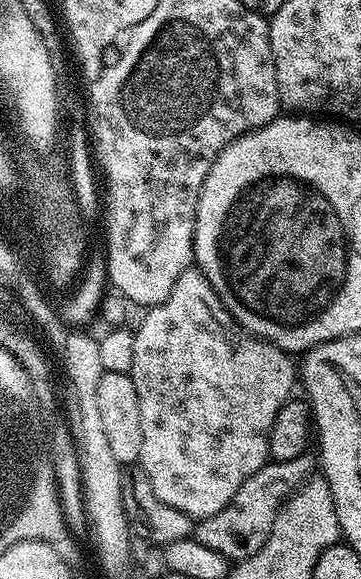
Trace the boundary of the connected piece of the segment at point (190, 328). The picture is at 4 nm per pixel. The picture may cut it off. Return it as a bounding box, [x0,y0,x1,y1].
[131,267,299,519]

